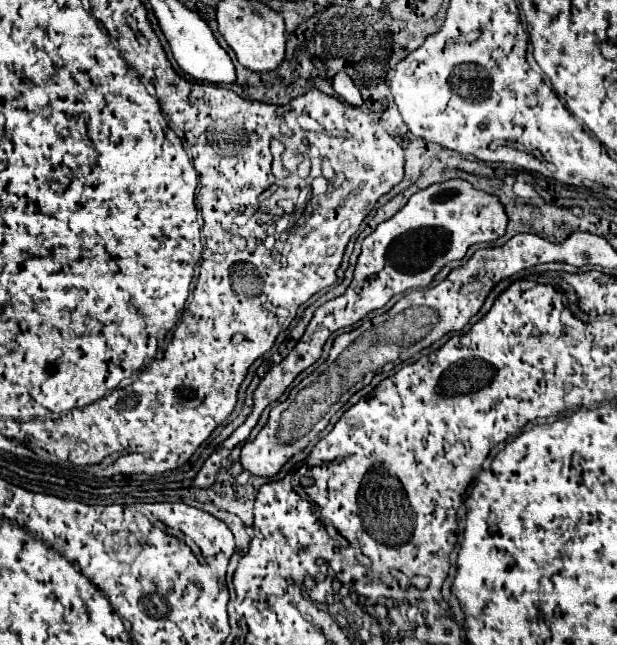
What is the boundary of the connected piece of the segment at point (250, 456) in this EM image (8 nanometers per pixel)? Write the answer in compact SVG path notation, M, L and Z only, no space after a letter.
M287 402L275 406L269 414L269 422L265 424L265 428L257 434L255 440L247 442L241 450L239 462L241 462L243 470L247 470L253 476L261 476L261 478L275 476L287 464L289 458L303 452L309 446L311 438L315 438L329 423L329 421L324 422L323 417L317 422L317 426L313 428L313 432L309 436L301 438L301 442L295 442L291 446L283 446L283 444L277 442L275 434L277 434L277 428L279 428L279 416L281 416L285 406L287 406Z

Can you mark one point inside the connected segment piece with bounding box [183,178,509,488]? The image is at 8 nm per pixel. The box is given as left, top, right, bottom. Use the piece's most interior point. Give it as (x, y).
(437, 226)

